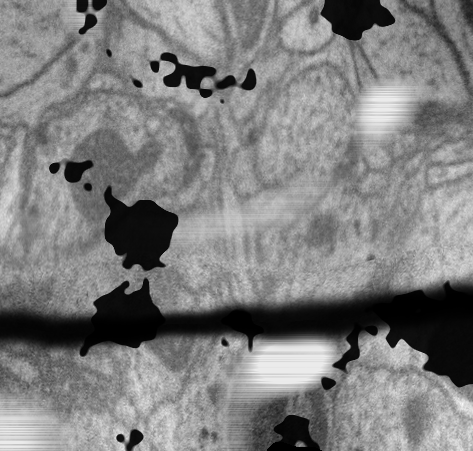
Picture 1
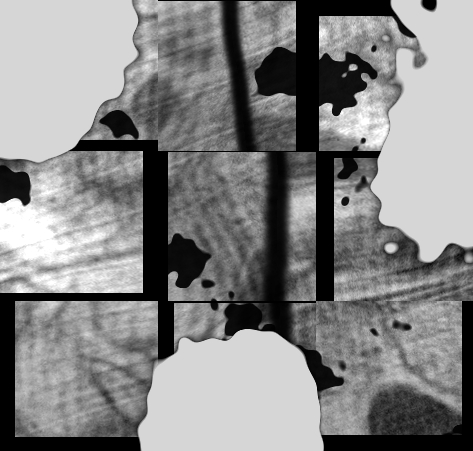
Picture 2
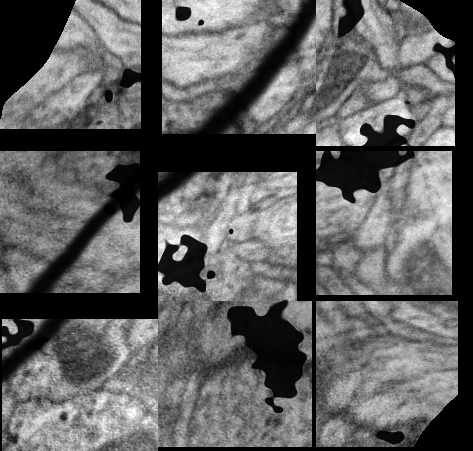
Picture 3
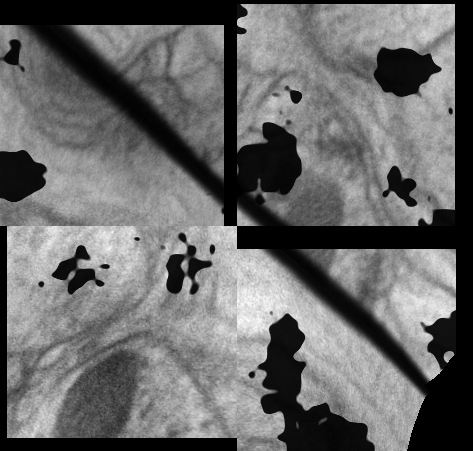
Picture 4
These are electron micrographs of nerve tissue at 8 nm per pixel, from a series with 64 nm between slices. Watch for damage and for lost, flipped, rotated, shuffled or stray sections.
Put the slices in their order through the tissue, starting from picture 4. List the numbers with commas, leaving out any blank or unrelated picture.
4, 3, 1, 2

